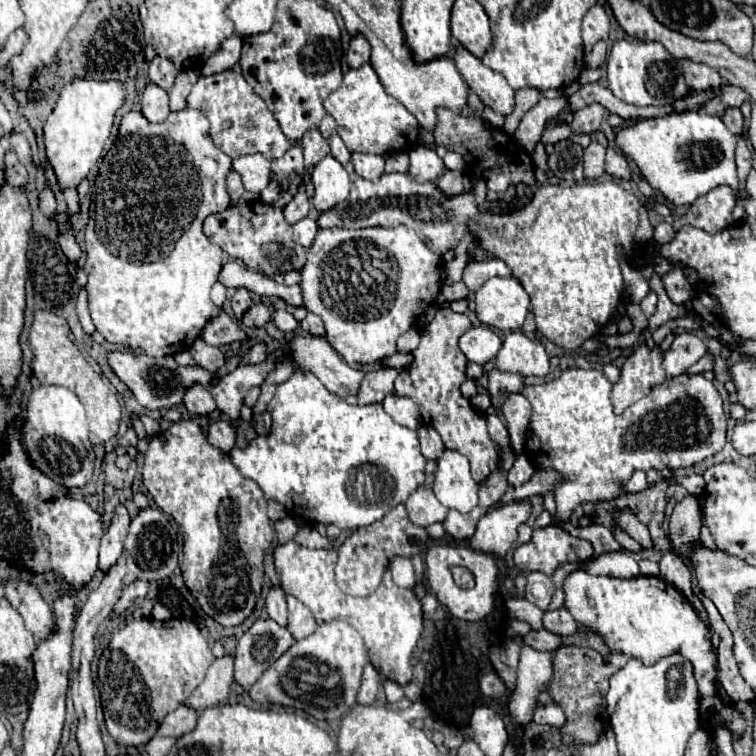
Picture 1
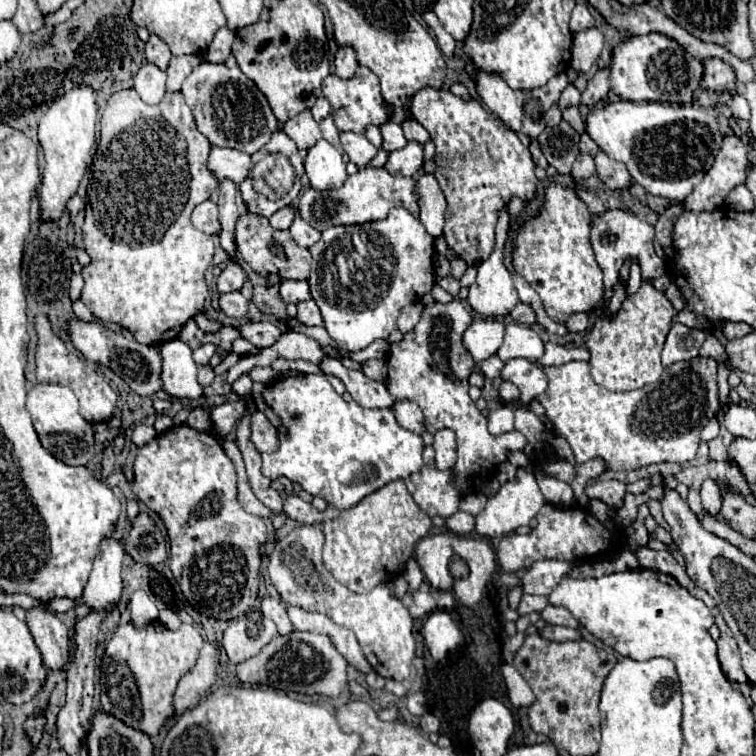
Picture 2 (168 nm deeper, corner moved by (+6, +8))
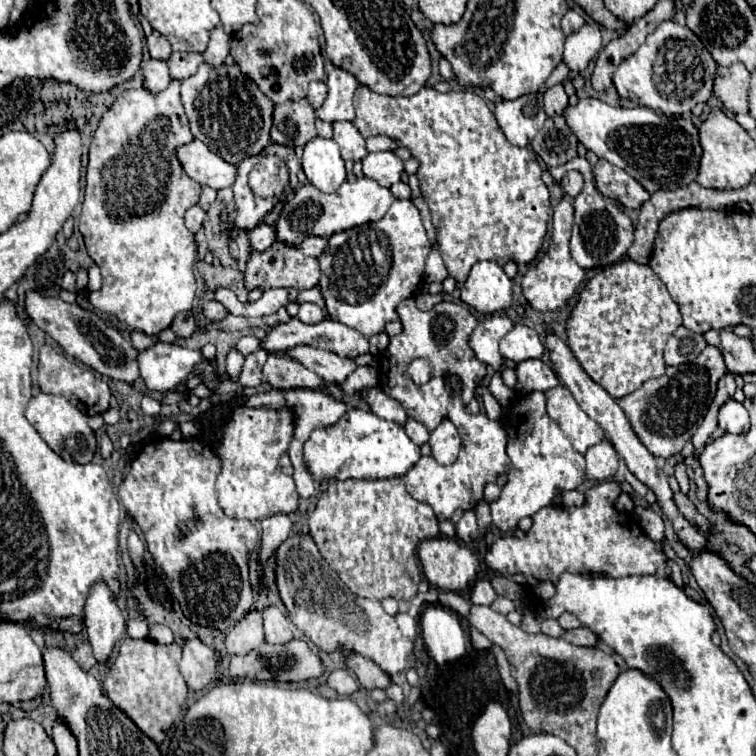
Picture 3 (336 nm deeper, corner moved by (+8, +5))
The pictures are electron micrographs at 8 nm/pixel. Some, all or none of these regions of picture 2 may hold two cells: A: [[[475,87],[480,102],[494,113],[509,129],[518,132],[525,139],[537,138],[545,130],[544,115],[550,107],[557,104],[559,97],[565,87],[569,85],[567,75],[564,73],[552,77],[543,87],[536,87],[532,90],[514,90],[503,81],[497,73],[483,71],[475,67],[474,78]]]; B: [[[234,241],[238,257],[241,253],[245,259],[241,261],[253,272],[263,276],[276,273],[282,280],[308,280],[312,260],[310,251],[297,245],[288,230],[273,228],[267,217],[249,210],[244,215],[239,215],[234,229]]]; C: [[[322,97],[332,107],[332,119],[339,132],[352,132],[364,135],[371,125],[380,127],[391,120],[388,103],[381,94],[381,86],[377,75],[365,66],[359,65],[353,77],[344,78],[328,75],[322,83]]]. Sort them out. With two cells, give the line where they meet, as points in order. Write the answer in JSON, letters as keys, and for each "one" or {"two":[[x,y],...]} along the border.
{"A":"one","B":"one","C":"one"}

